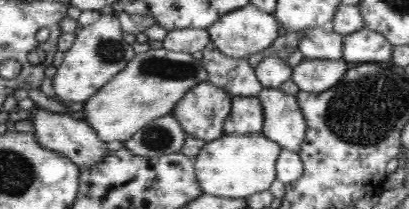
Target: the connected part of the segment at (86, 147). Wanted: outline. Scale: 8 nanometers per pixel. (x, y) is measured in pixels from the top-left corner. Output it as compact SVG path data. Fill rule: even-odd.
M37 106L31 108L28 117L32 121L31 132L37 136L38 143L43 148L62 153L79 167L91 167L99 163L108 149L108 143L98 138L94 130L85 120L76 119L70 114L53 112Z

